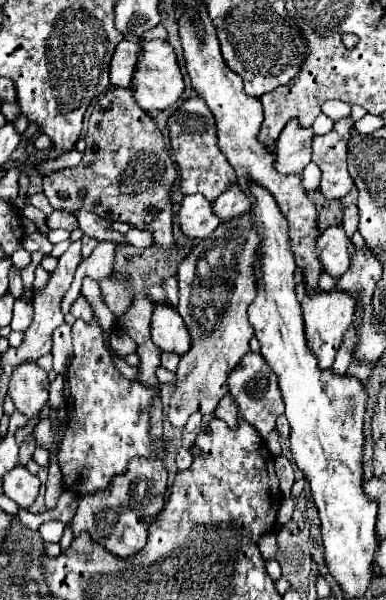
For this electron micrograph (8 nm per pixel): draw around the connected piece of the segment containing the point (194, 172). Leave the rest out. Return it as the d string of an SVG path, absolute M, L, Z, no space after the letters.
M199 96L183 102L169 116L167 130L169 130L169 150L179 168L179 190L183 192L183 196L199 192L207 200L215 202L219 194L223 194L227 188L237 184L237 176L231 164L227 164L227 158L217 148L217 132L215 132L213 114Z

